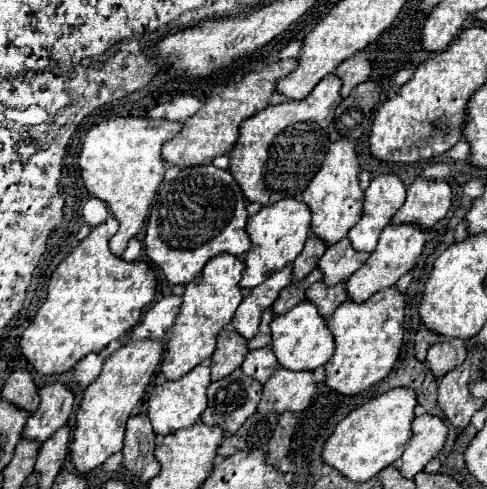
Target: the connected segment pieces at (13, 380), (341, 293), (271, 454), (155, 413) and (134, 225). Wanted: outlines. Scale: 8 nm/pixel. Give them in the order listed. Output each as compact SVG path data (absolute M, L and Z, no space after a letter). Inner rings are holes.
M14 370L6 378L6 384L2 388L2 398L6 402L14 404L16 408L36 412L40 396L38 396L38 388L32 380L32 374L28 370Z
M316 282L308 288L306 292L306 300L316 304L318 312L322 318L330 318L330 314L342 304L348 300L348 294L344 290L344 284L338 284L334 288L328 288L324 286L322 282Z
M286 412L278 416L278 428L272 434L270 442L268 442L268 452L266 452L266 462L274 464L276 460L284 458L290 450L290 442L292 442L292 434L294 434L294 426L296 426L296 416Z
M196 366L186 376L174 382L164 382L156 386L148 398L148 418L152 422L154 434L168 436L180 428L190 428L200 420L200 412L204 412L206 404L206 388L210 384L208 366Z
M112 118L104 124L94 126L86 134L78 158L82 172L80 176L86 190L98 200L106 202L108 210L120 224L118 232L110 238L110 250L114 256L122 256L128 240L142 230L148 208L166 172L166 164L160 156L160 146L174 138L180 128L182 124L166 120L150 122L148 118Z

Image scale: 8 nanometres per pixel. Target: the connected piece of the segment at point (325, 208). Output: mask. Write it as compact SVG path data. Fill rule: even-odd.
M338 140L330 144L326 160L322 162L322 168L318 170L318 174L312 178L312 182L302 194L302 202L306 202L306 206L312 212L310 230L326 246L332 246L338 240L342 240L348 234L348 230L360 220L364 192L358 186L358 170L360 168L358 168L354 144L350 140Z

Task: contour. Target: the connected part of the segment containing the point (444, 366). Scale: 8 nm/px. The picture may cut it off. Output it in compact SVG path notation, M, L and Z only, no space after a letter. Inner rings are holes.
M452 340L452 344L438 342L428 350L426 366L434 374L434 378L442 378L456 366L460 366L466 360L466 342Z

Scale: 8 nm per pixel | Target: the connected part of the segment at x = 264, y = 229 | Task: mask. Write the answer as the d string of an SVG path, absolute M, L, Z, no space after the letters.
M280 200L268 208L262 208L254 218L250 218L246 232L252 246L246 252L246 270L242 272L242 280L238 284L240 288L250 290L262 284L274 270L292 264L292 260L300 254L300 248L304 248L304 242L308 238L308 208L304 208L300 200Z

